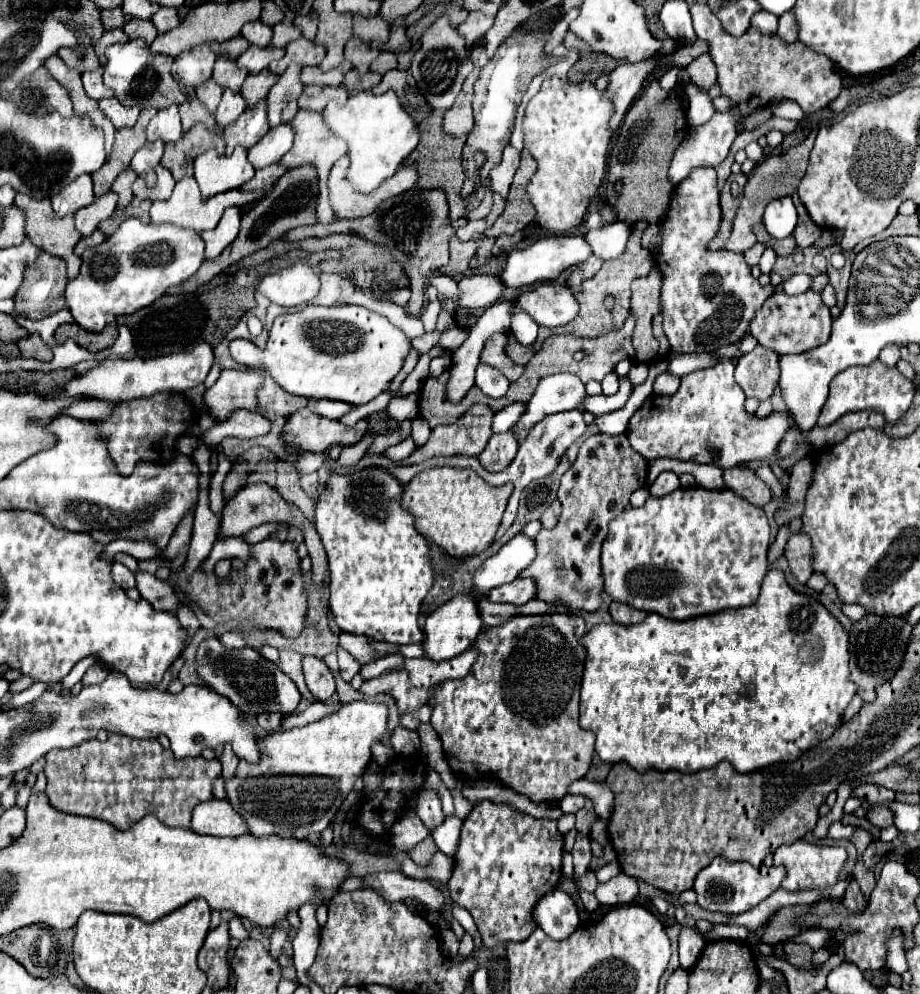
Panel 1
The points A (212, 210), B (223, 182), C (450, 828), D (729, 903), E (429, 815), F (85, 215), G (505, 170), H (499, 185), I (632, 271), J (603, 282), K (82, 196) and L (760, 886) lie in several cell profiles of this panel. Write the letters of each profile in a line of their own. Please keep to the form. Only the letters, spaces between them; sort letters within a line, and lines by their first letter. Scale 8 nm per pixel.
A
B
C
D L
E
F
G H
I J
K

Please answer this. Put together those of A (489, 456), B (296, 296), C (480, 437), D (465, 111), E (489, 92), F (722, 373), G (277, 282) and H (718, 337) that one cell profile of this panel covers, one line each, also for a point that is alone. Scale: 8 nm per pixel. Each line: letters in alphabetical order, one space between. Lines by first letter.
A
B G
C
D
E
F
H

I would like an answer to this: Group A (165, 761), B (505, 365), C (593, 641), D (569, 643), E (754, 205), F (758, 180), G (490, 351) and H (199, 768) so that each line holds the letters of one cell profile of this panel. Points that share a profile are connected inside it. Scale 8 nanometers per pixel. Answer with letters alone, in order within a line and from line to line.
A H
B G
C
D
E F

